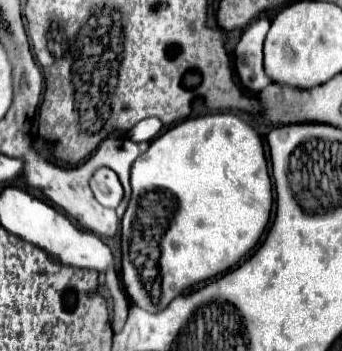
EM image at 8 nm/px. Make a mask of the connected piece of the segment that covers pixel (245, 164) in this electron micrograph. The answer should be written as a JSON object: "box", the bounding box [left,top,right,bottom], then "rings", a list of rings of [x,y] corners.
{"box":[120,112,272,311],"rings":[[[231,112],[214,113],[204,117],[186,119],[172,129],[168,129],[164,135],[156,137],[148,151],[140,155],[140,159],[132,165],[132,189],[172,189],[180,209],[176,211],[176,217],[172,225],[168,227],[168,233],[164,233],[160,243],[160,277],[162,277],[162,295],[160,303],[148,301],[148,293],[144,293],[140,285],[140,273],[132,269],[132,263],[128,261],[128,247],[124,247],[122,253],[122,269],[120,277],[126,285],[126,291],[134,297],[134,301],[146,309],[146,311],[160,311],[164,309],[174,297],[184,293],[196,283],[202,283],[210,277],[216,277],[218,273],[228,271],[234,267],[260,239],[264,233],[270,211],[272,211],[272,181],[268,175],[268,163],[264,157],[264,145],[258,135],[258,131],[247,121],[242,120],[239,114]]]}

